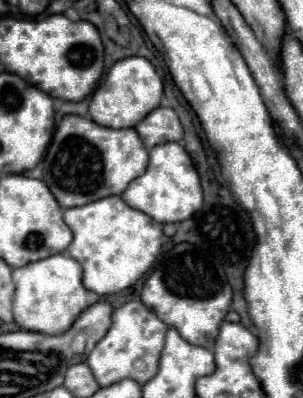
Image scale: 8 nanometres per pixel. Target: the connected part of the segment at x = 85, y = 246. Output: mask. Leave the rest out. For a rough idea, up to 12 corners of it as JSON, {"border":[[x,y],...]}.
{"border":[[118,195],[64,211],[84,287],[136,285],[162,225]]}

